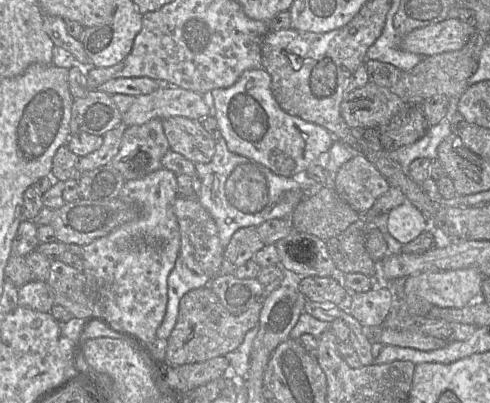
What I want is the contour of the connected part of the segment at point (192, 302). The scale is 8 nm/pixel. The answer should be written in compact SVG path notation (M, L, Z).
M209 285L190 290L180 299L176 324L167 339L166 362L180 366L226 356L243 342L249 330L257 326L261 309L262 300L257 300L242 314L233 315Z

